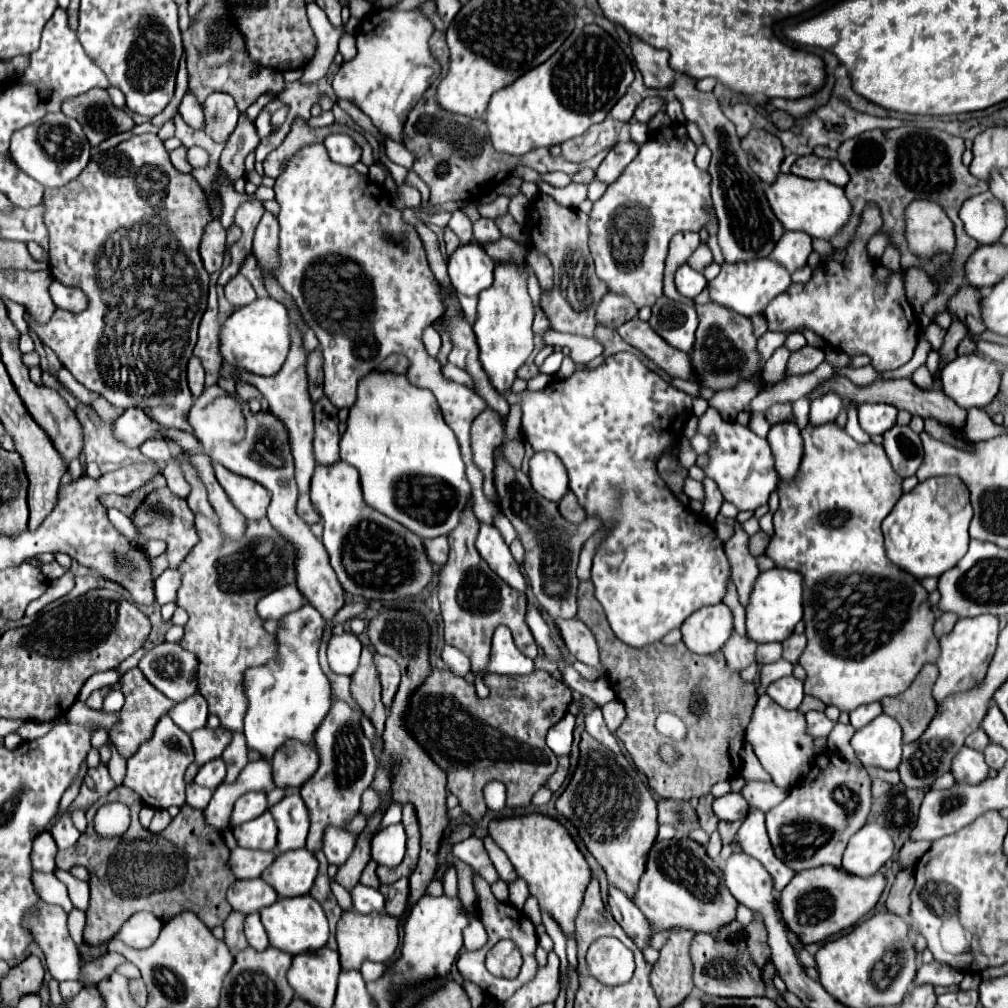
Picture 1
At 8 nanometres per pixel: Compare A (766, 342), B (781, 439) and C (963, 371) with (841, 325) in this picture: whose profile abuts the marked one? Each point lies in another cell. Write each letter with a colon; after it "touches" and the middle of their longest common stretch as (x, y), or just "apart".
A: touches (779, 331)
B: apart
C: apart

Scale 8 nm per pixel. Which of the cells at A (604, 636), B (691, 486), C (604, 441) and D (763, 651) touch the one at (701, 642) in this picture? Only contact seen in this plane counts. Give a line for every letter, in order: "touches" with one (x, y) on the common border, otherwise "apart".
A: touches (699, 653)
B: apart
C: touches (698, 609)
D: apart

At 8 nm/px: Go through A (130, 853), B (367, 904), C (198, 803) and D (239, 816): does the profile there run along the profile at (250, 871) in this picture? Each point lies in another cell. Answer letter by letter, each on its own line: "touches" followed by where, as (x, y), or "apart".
A: touches (230, 867)
B: apart
C: apart
D: apart

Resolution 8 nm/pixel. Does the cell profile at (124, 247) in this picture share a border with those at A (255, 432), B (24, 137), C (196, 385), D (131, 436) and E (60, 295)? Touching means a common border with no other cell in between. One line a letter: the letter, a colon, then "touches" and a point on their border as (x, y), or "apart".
A: touches (187, 416)
B: touches (74, 179)
C: touches (186, 378)
D: touches (150, 419)
E: touches (75, 287)

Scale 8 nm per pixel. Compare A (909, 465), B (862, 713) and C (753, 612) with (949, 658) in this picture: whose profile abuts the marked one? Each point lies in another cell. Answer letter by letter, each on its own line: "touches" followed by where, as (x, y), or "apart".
A: apart
B: apart
C: apart

